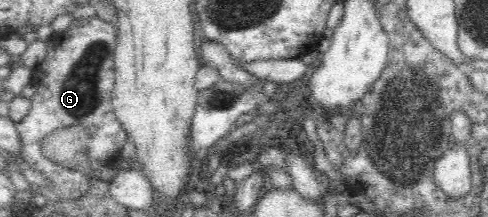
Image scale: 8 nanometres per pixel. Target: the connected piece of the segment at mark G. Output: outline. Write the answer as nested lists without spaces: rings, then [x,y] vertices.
[[[98,16],[75,19],[65,32],[56,32],[54,36],[47,40],[47,57],[33,68],[33,77],[31,85],[35,87],[35,96],[31,98],[32,106],[29,115],[16,123],[21,142],[22,157],[31,165],[35,166],[37,171],[43,171],[47,181],[53,185],[50,191],[51,197],[58,198],[70,197],[76,199],[83,195],[89,188],[89,181],[82,177],[70,174],[67,170],[58,164],[55,164],[49,157],[43,154],[41,144],[42,140],[53,133],[54,130],[65,128],[67,126],[82,124],[90,134],[91,140],[87,142],[88,159],[94,177],[100,178],[100,173],[104,167],[113,163],[119,158],[119,154],[129,140],[127,131],[115,117],[114,107],[112,106],[112,94],[115,86],[114,72],[114,51],[116,46],[117,30],[115,26],[104,22]]]

